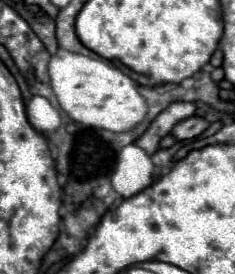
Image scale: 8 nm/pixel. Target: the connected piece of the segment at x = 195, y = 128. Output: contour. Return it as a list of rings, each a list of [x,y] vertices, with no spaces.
[[[190,117],[190,119],[184,119],[180,121],[180,125],[176,125],[176,129],[172,129],[172,135],[178,139],[178,141],[184,141],[184,139],[194,139],[198,137],[200,133],[204,133],[208,129],[208,121],[204,117]]]

